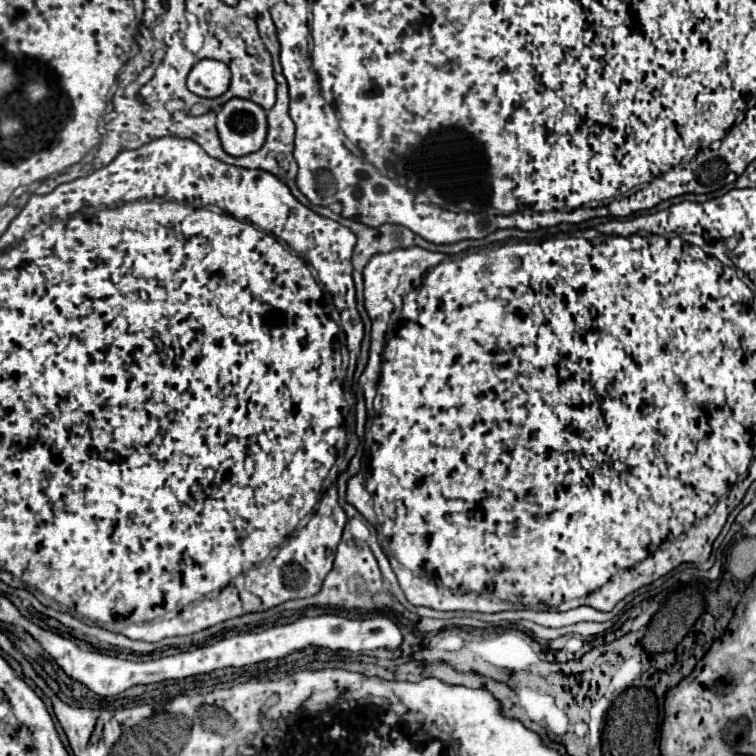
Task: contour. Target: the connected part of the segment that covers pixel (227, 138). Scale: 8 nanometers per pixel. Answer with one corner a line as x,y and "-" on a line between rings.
235,97
217,111
217,131
223,149
233,157
259,151
267,137
265,109
249,99

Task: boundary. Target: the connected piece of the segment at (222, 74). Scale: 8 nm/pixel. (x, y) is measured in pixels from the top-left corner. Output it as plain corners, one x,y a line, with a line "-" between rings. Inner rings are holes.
215,59
199,61
187,77
187,89
207,99
223,95
229,89
229,83
231,83
231,69
223,61

